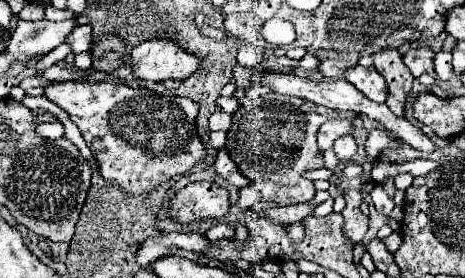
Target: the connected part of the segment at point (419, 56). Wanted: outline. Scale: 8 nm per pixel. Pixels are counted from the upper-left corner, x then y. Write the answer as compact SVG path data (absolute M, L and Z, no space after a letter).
M423 47L411 49L407 51L403 61L413 73L413 77L419 77L423 73L433 73L433 51L431 49L423 49Z

